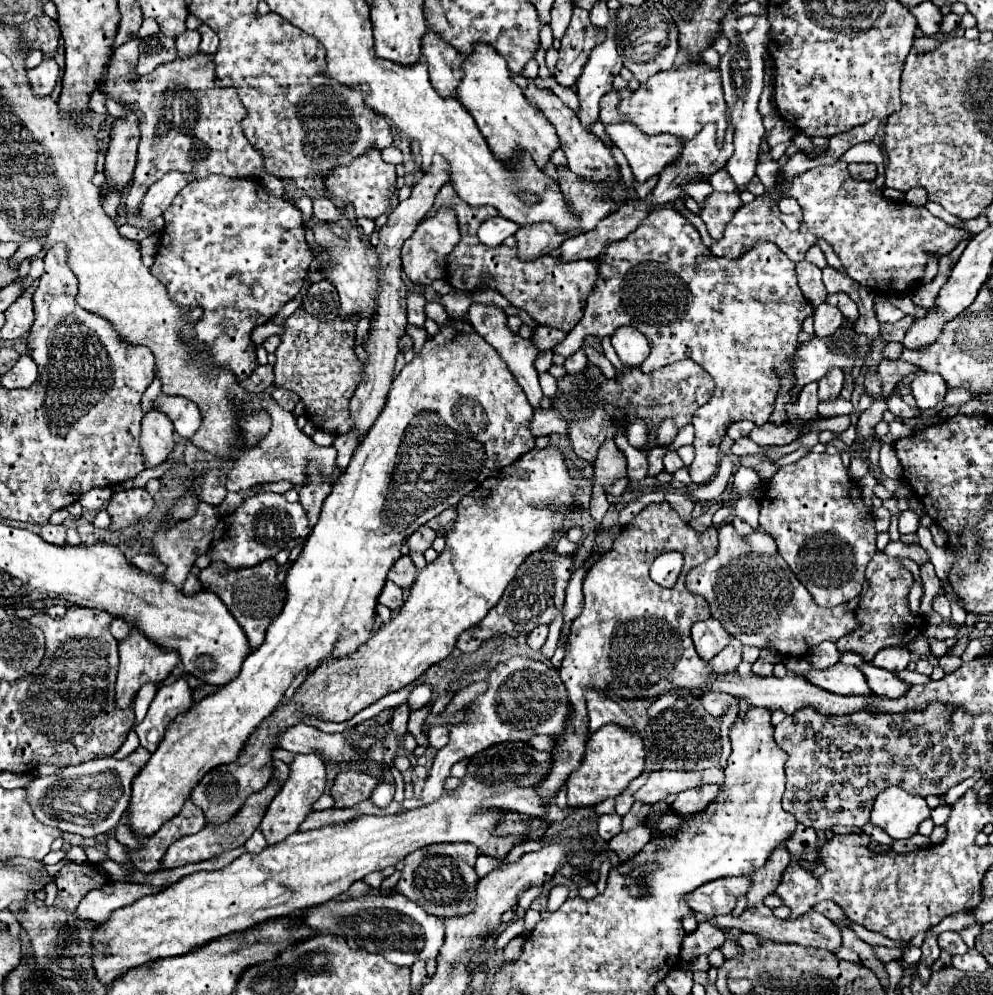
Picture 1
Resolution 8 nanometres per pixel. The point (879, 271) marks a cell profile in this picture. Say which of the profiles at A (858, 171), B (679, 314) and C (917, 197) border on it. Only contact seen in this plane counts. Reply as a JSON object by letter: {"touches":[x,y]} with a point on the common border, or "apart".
{"A":{"touches":[854,178]},"B":{"touches":[751,246]},"C":{"touches":[913,204]}}

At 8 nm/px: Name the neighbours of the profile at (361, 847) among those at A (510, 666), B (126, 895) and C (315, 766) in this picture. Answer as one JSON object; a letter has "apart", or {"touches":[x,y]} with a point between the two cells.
{"A":{"touches":[498,743]},"B":{"touches":[129,904]},"C":{"touches":[284,839]}}

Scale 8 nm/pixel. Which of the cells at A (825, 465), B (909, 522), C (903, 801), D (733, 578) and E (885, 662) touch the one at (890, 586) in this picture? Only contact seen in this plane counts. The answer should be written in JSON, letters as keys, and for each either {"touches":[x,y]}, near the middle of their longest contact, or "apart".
{"A":{"touches":[868,563]},"B":"apart","C":"apart","D":{"touches":[853,630]},"E":{"touches":[884,648]}}

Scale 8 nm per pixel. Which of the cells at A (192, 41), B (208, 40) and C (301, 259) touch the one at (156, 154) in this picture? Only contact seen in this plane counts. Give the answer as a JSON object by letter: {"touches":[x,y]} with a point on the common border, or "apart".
{"A":{"touches":[188,57]},"B":{"touches":[206,53]},"C":{"touches":[226,176]}}

